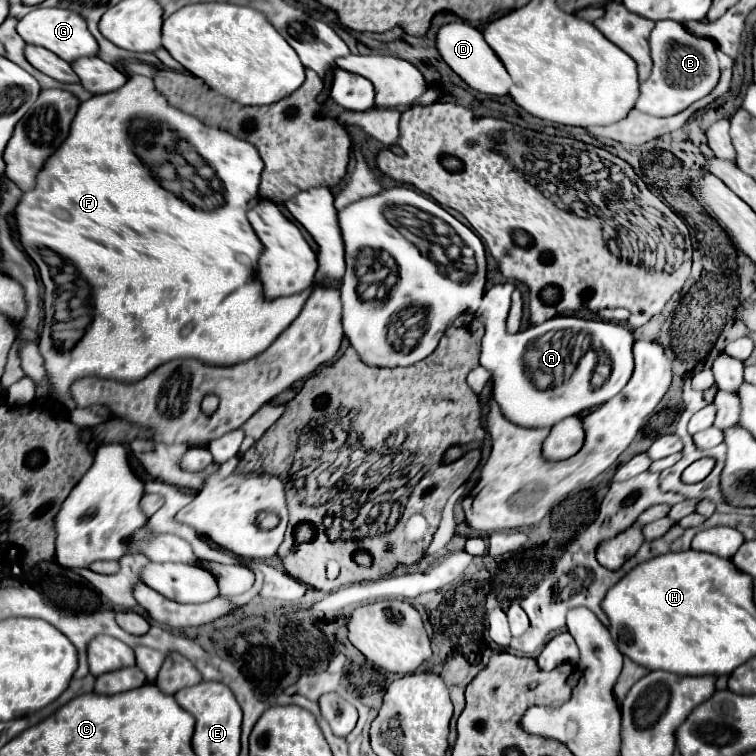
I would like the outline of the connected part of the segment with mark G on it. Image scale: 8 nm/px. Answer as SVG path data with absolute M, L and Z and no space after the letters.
M45 7L35 9L17 23L17 33L23 37L25 43L45 47L69 63L81 57L95 57L99 51L99 45L95 37L89 33L85 19L81 19L81 15L69 9L57 9L57 7L55 9L45 9Z

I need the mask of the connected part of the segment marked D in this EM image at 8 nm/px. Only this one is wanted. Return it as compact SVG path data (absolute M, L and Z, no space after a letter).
M455 21L449 25L439 27L437 37L435 37L435 47L439 51L439 55L443 57L443 61L475 91L481 91L485 95L507 95L509 87L511 87L511 79L507 69L501 65L501 61L497 59L497 55L487 47L483 35L471 27L465 21Z

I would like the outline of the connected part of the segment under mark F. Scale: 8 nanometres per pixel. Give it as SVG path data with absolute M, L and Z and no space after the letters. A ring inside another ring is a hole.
M133 75L121 89L113 93L93 95L79 105L79 111L71 123L69 137L45 161L45 167L36 177L33 191L23 193L15 209L21 243L25 243L25 247L51 247L53 251L69 259L80 277L92 286L94 305L91 325L83 331L77 331L73 325L63 325L67 321L55 319L53 323L49 323L49 319L45 319L39 341L53 389L63 397L69 411L75 409L75 403L69 395L69 385L77 377L93 375L117 381L139 381L155 367L167 363L169 359L181 357L193 357L207 365L221 367L247 361L265 351L277 339L277 335L281 335L281 331L285 331L289 323L293 323L293 319L301 313L311 289L323 285L325 279L337 281L343 277L345 253L337 209L333 205L333 193L329 187L319 185L297 195L297 217L305 217L305 229L313 235L318 245L315 281L300 294L277 299L263 297L261 283L253 279L257 257L261 255L261 243L259 239L255 239L255 231L247 221L247 211L259 201L257 187L259 175L263 171L263 167L253 167L253 159L261 157L251 143L241 141L227 131L205 127L197 117L185 115L183 111L171 107L167 99L155 89L153 79L143 75ZM149 117L153 121L167 123L167 127L175 127L177 135L181 135L181 139L187 139L197 149L197 153L215 169L223 187L209 189L209 195L197 191L197 203L193 205L189 203L189 199L177 199L171 191L165 191L153 179L149 168L141 159L137 159L137 155L133 155L133 149L129 145L129 123L133 119ZM143 247L151 247L151 255L143 251Z

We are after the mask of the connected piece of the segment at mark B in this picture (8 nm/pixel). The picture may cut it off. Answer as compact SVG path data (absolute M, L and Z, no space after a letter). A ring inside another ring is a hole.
M657 21L655 29L651 31L649 45L653 57L653 73L639 85L639 99L635 103L639 111L655 117L677 115L693 101L709 95L717 85L719 65L715 57L715 45L709 39L691 35L677 21Z

